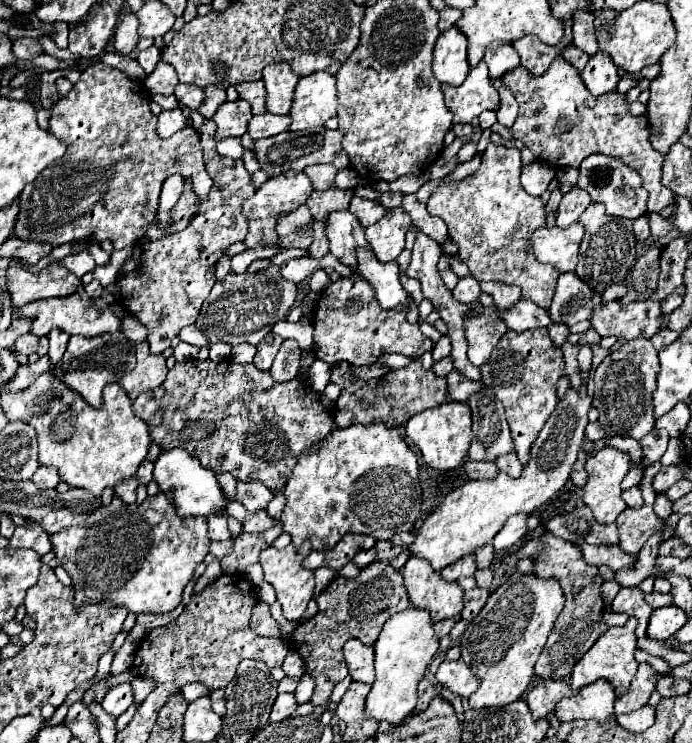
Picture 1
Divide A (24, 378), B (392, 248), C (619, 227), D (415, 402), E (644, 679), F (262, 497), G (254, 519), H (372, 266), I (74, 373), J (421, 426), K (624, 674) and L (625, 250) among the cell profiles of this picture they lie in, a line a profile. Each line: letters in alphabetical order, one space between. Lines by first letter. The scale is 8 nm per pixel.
A
B
C L
D
E
F
G
H
I
J
K

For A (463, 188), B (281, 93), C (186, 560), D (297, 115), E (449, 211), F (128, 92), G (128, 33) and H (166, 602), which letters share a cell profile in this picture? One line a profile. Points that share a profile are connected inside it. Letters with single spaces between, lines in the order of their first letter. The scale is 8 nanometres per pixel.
A E
B
C H
D
F
G

